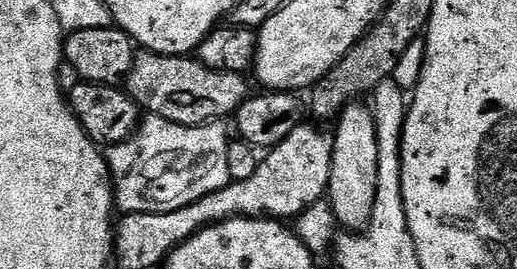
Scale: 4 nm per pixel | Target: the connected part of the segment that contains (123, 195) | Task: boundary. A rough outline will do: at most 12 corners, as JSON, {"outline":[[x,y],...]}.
{"outline":[[146,114],[107,151],[116,210],[171,213],[223,189],[224,122]]}

